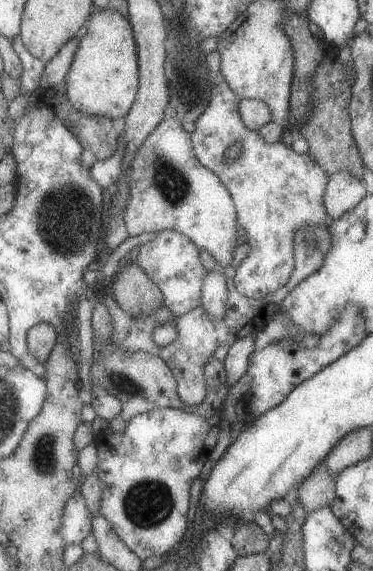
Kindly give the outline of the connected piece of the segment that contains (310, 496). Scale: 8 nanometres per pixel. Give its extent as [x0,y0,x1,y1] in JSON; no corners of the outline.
[297,461,334,513]

